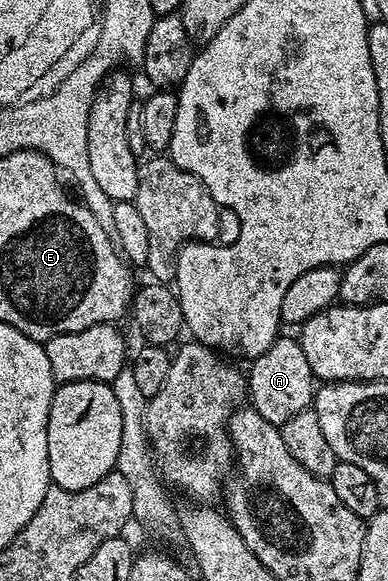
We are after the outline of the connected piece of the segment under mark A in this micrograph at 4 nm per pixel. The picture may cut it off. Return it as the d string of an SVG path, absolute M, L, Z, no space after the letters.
M286 334L279 335L272 346L264 350L264 354L253 357L251 364L254 365L248 371L248 400L260 418L280 426L311 407L316 391L316 377L297 339L289 340Z

